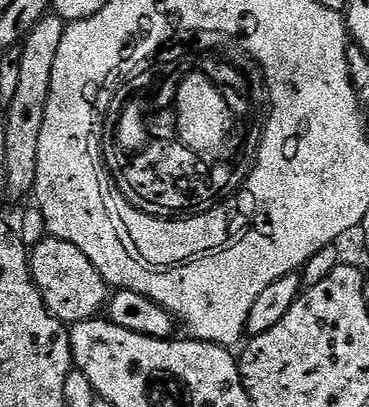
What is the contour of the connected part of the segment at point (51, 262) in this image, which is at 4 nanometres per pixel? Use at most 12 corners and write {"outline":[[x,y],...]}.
{"outline":[[74,242],[31,249],[32,277],[66,326],[97,319],[110,285]]}

